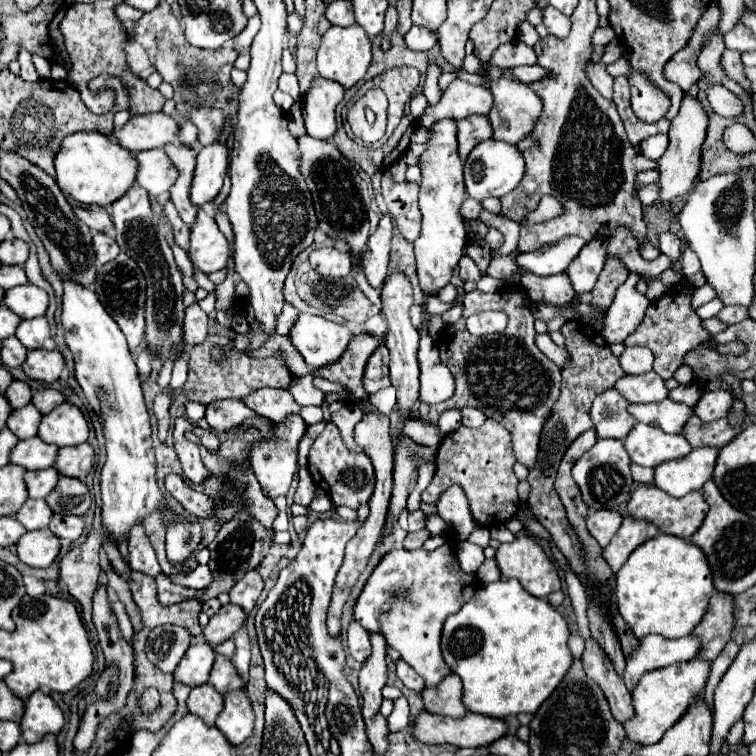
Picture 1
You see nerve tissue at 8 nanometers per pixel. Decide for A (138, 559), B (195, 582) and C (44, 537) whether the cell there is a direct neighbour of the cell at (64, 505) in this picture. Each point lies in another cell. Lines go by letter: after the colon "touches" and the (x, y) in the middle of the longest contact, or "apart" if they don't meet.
A: apart
B: apart
C: apart

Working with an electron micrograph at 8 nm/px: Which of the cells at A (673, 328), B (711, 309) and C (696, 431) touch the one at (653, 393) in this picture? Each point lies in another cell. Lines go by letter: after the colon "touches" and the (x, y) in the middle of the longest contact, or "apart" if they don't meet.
A: touches (658, 374)
B: apart
C: apart

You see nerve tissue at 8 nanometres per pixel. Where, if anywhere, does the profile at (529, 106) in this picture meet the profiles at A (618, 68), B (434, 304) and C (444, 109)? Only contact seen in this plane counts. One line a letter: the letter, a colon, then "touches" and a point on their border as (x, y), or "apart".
A: apart
B: apart
C: touches (492, 97)

